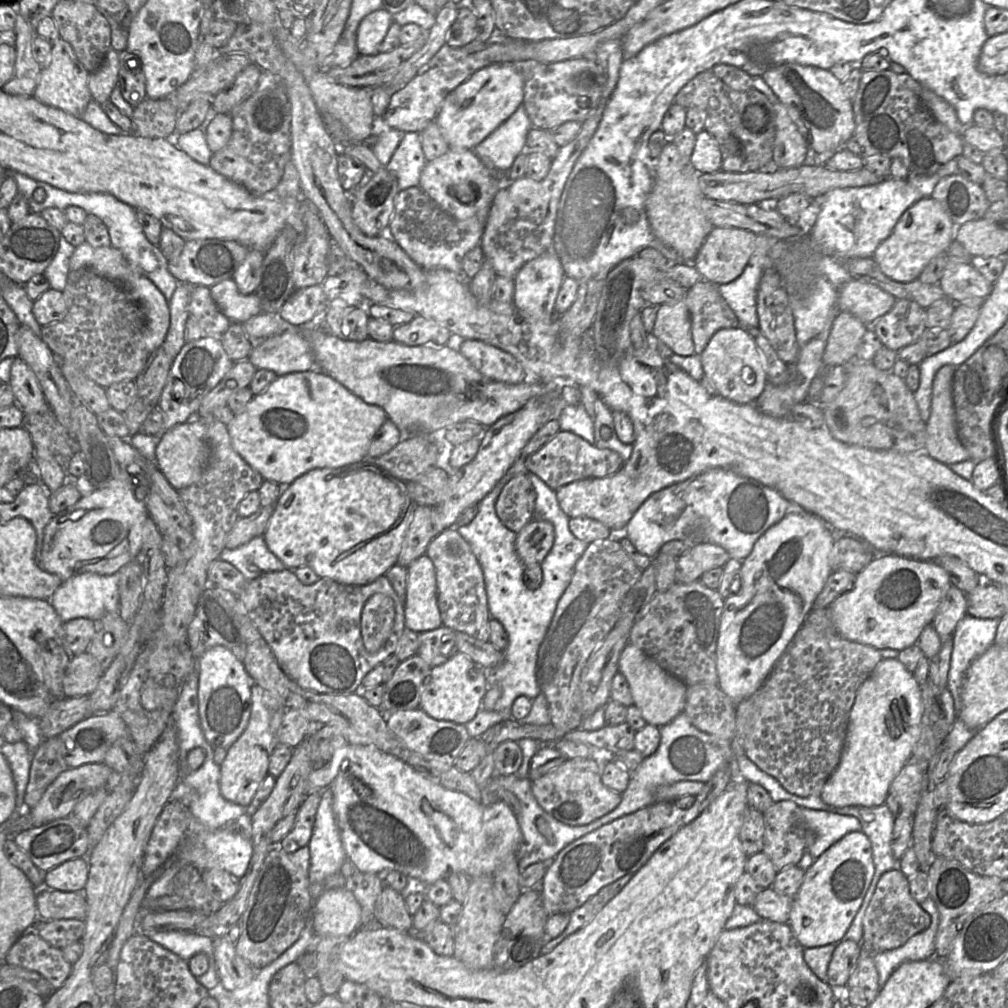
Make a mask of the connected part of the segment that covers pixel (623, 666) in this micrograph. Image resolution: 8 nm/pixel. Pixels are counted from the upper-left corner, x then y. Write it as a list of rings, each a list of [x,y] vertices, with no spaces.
[[[629,642],[622,650],[618,661],[618,671],[625,676],[632,694],[633,705],[641,711],[647,724],[661,727],[683,713],[687,686],[634,644]]]

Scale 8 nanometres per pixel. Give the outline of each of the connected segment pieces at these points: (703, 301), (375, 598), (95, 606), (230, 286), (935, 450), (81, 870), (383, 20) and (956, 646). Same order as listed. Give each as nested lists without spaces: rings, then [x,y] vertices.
[[[705,279],[697,282],[687,290],[684,301],[690,314],[695,354],[699,356],[717,331],[740,327],[737,316],[714,283]]]
[[[382,593],[372,595],[365,603],[361,616],[361,635],[365,649],[376,653],[386,643],[395,620],[393,600]]]
[[[121,570],[111,575],[100,575],[91,572],[78,574],[64,581],[51,596],[49,603],[64,623],[75,618],[100,620],[108,613],[119,612],[120,580]]]
[[[223,280],[210,287],[211,297],[220,311],[232,322],[243,324],[262,313],[256,293],[243,295],[234,280]]]
[[[947,364],[937,371],[932,385],[930,417],[926,423],[926,452],[931,458],[945,465],[952,465],[969,459],[969,454],[962,445],[956,428],[953,402],[953,377],[956,369],[957,367]]]
[[[83,857],[67,860],[44,873],[44,886],[62,892],[81,892],[87,883],[88,871]]]
[[[384,8],[366,15],[357,30],[356,46],[359,55],[375,55],[379,53],[379,46],[385,38],[392,15]]]
[[[966,615],[952,635],[947,689],[953,697],[956,719],[962,707],[961,691],[967,669],[994,643],[999,623],[1000,619],[978,619]]]

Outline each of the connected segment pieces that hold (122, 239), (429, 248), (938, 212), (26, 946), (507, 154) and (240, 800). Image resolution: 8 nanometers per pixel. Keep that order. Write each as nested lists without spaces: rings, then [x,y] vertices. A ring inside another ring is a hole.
[[[10,172],[8,175],[11,175],[16,181],[18,193],[21,193],[27,199],[29,210],[32,213],[40,214],[44,209],[50,207],[64,211],[68,206],[78,206],[84,209],[87,214],[94,214],[99,217],[108,229],[111,246],[122,252],[133,270],[150,279],[163,293],[168,302],[171,300],[179,282],[169,272],[168,260],[162,251],[146,238],[137,220],[135,208],[110,194],[73,193],[55,188],[48,183],[34,180],[22,173]],[[36,189],[43,189],[44,198],[42,201],[38,202],[32,199],[33,192]]]
[[[414,186],[396,195],[388,235],[424,271],[446,269],[461,274],[464,256],[480,244],[489,210],[484,208],[469,219],[458,220],[442,210],[419,186]]]
[[[923,197],[902,214],[892,233],[880,243],[871,258],[888,278],[900,283],[912,282],[933,258],[946,253],[956,228],[937,200]]]
[[[32,930],[11,946],[4,961],[40,974],[54,990],[62,987],[72,970],[72,964],[65,959],[62,950],[50,945]]]
[[[521,105],[480,144],[473,148],[475,155],[493,170],[506,173],[515,158],[526,149],[531,121]]]
[[[256,683],[251,687],[252,710],[248,724],[240,737],[227,749],[225,760],[220,766],[220,792],[222,796],[233,803],[250,807],[251,801],[260,787],[264,778],[268,775],[270,756],[277,743],[277,732],[287,709],[269,691]]]

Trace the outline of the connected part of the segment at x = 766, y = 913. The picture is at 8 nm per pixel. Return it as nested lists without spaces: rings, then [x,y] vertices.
[[[767,887],[757,894],[753,908],[763,919],[788,923],[793,898],[779,894],[773,888]]]

